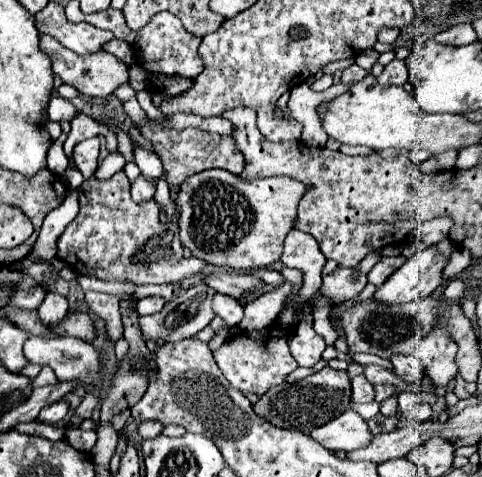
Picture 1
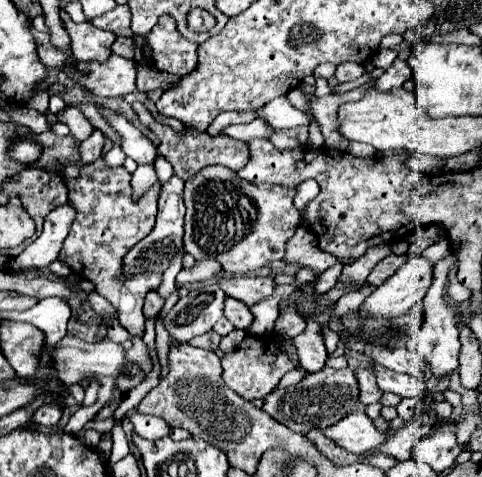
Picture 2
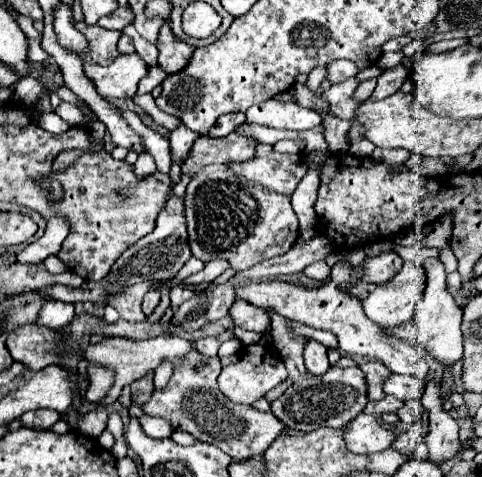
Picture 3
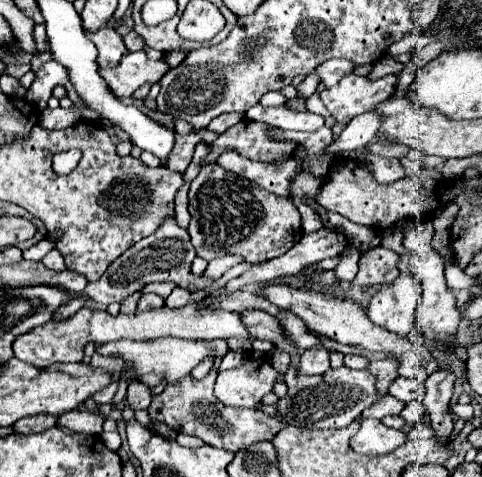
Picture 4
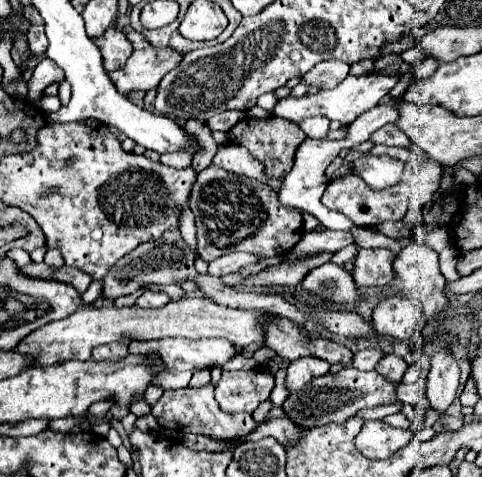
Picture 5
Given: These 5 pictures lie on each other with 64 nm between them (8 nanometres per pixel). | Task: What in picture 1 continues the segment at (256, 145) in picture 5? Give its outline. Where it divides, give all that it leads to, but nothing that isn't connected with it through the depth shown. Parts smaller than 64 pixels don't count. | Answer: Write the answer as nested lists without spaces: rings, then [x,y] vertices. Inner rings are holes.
[[[132,98],[128,102],[124,102],[124,110],[128,112],[128,116],[138,122],[142,126],[142,134],[152,140],[154,144],[154,152],[158,154],[158,158],[164,164],[164,170],[168,172],[168,184],[170,186],[180,186],[188,176],[198,174],[202,170],[208,168],[224,168],[232,174],[238,174],[244,170],[244,154],[236,148],[234,140],[230,136],[220,136],[214,132],[204,132],[198,128],[184,128],[184,130],[168,130],[162,128],[158,124],[152,124],[150,118],[146,116],[146,112],[140,108],[138,100]]]

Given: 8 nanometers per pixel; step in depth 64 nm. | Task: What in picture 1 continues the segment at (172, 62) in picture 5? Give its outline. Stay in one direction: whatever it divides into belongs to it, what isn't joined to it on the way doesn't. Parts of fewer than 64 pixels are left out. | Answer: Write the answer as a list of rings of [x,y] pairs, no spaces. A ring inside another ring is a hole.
[[[40,34],[40,50],[52,60],[52,70],[62,78],[62,82],[74,86],[78,92],[82,92],[86,96],[106,98],[106,96],[112,96],[116,88],[130,82],[128,66],[108,52],[98,52],[92,56],[76,56],[72,50],[64,48],[58,40],[54,40],[52,36],[46,36],[46,34]]]

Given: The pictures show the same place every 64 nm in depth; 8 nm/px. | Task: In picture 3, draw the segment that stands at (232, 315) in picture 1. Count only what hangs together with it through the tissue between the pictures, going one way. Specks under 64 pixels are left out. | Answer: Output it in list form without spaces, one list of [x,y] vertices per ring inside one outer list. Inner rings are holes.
[[[236,300],[232,304],[230,316],[234,316],[236,326],[240,326],[244,330],[252,330],[252,332],[258,332],[262,336],[272,332],[272,322],[270,322],[270,316],[266,314],[266,310],[256,308],[244,300]]]

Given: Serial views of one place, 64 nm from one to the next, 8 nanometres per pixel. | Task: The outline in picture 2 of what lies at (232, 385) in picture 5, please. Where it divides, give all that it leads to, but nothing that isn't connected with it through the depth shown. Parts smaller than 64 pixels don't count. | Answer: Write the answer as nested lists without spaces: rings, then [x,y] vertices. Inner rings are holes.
[[[258,336],[258,340],[242,340],[242,344],[228,356],[222,358],[222,380],[224,384],[234,390],[240,398],[252,402],[256,398],[266,398],[268,392],[276,388],[280,378],[294,370],[294,364],[286,358],[286,354],[278,348],[272,336]]]

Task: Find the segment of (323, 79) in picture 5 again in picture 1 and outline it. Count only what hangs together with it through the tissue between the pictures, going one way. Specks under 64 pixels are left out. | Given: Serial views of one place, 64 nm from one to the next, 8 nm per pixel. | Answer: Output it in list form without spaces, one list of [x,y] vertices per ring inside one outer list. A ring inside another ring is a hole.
[[[354,62],[354,64],[348,66],[346,70],[342,70],[342,82],[344,82],[344,84],[346,84],[346,82],[360,82],[366,74],[368,74],[368,72],[362,70],[362,68]]]

